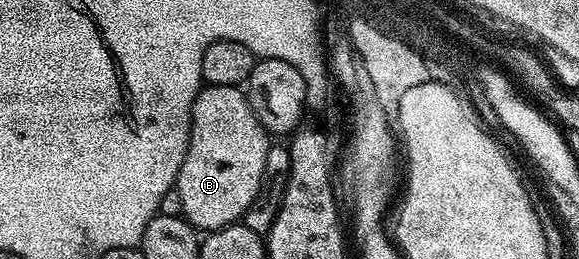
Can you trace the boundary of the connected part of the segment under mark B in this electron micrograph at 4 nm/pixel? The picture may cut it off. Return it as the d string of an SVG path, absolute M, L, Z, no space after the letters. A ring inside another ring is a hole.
M203 85L190 113L190 143L176 183L183 204L181 217L199 232L219 230L245 219L248 208L262 190L262 177L266 175L266 157L271 145L266 129L252 112L247 95L239 87Z

